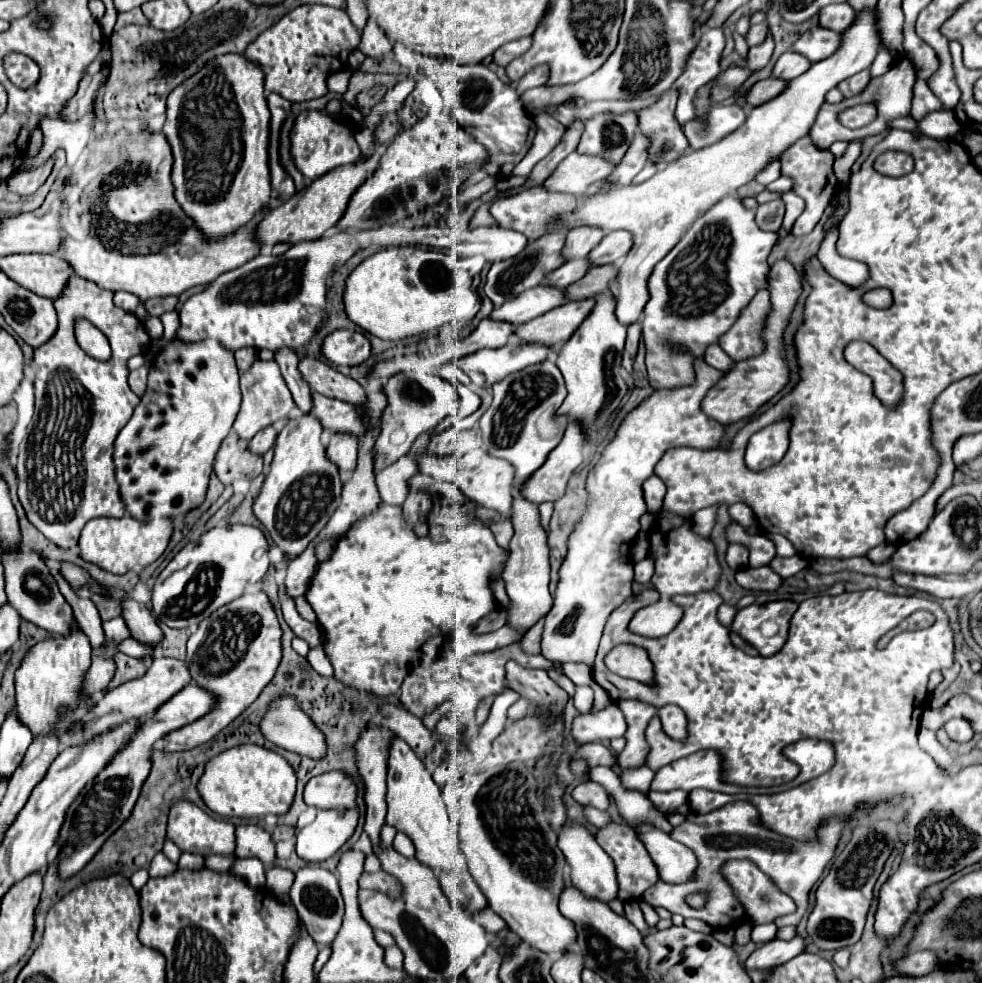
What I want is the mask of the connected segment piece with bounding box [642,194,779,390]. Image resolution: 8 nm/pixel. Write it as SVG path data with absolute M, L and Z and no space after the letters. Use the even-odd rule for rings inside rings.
M730 194L728 198L722 198L716 206L712 206L708 214L702 214L692 224L688 234L684 234L684 238L668 252L664 262L656 264L656 270L648 280L650 300L648 306L644 308L644 324L642 324L644 342L646 342L648 380L654 390L674 390L694 384L696 380L694 360L704 358L706 348L710 344L716 344L720 336L732 328L732 324L738 320L740 312L748 306L754 294L762 288L768 288L768 272L770 272L768 254L776 244L778 236L778 232L760 230L758 224L754 222L754 210L748 210L738 194Z

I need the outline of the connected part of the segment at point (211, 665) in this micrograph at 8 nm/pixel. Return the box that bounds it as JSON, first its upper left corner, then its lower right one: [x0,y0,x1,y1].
[164,592,282,752]

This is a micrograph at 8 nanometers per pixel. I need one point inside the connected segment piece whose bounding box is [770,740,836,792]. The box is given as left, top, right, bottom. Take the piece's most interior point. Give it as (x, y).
(814, 757)

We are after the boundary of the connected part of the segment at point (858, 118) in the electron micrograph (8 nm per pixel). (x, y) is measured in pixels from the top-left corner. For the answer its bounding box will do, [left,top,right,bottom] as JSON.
[840,106,876,128]

